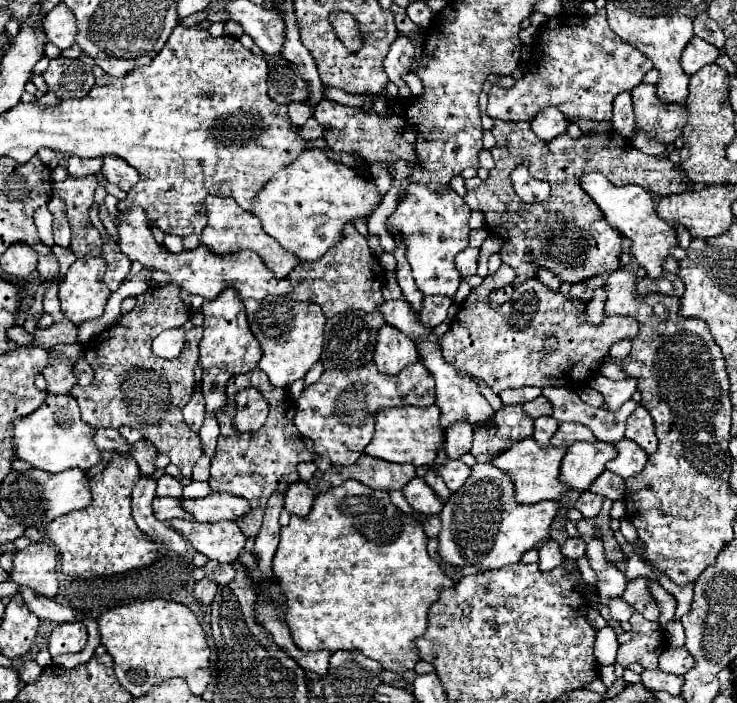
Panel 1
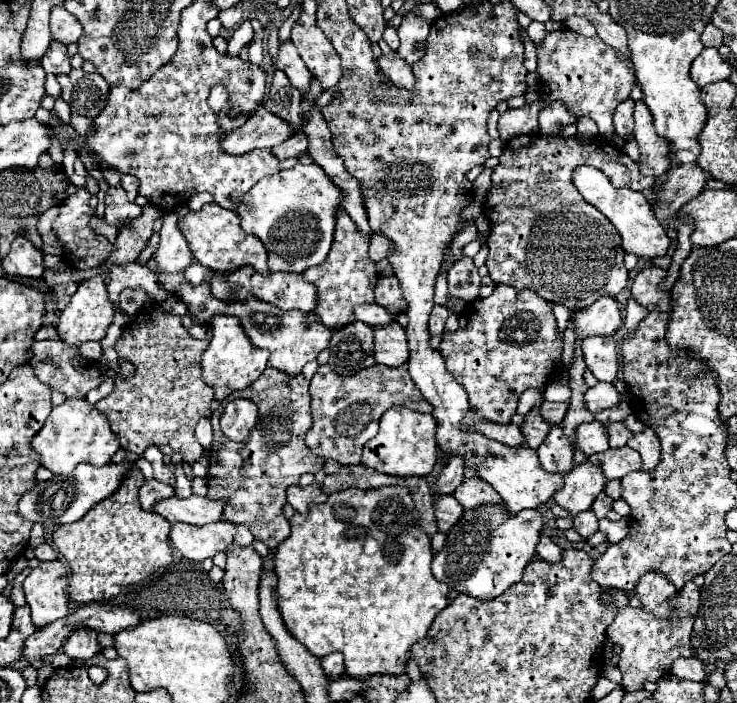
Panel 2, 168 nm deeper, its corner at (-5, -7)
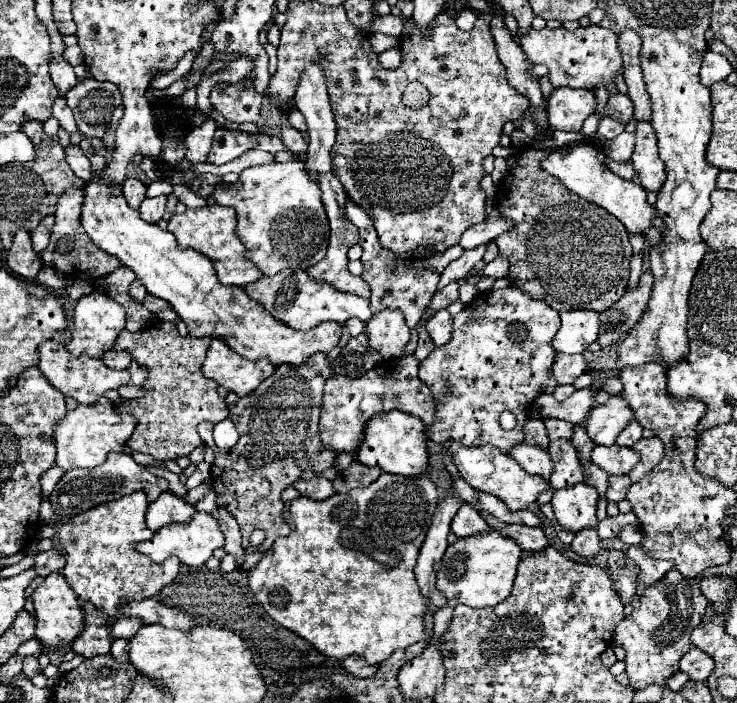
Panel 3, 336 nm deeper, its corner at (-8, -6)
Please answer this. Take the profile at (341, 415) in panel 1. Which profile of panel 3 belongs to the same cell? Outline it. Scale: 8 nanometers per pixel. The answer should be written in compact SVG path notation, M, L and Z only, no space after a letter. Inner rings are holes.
M414 356L384 360L362 378L348 378L348 376L332 376L326 380L324 386L324 400L322 400L322 416L320 416L320 438L324 446L334 448L336 452L350 450L356 452L360 445L360 436L364 434L366 422L378 412L402 410L406 414L418 416L424 426L432 424L436 414L436 406L432 406L432 396L426 386L422 386L418 378L418 362Z

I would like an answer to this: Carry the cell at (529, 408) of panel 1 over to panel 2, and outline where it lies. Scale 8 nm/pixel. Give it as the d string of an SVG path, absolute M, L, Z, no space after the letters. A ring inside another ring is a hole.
M543 401L541 403L541 417L549 423L549 425L559 425L565 417L565 411L567 411L567 403L549 403L549 401Z

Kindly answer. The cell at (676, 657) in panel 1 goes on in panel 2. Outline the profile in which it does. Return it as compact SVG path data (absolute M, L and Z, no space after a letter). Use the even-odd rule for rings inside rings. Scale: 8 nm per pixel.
M681 657L673 661L671 673L679 679L689 679L689 681L705 681L705 669L703 663L697 657Z

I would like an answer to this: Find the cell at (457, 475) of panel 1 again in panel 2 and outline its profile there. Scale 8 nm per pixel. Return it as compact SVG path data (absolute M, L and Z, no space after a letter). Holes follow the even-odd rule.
M471 477L465 479L453 493L453 497L465 507L465 509L473 509L479 507L481 503L491 503L491 501L499 501L501 497L497 495L497 491L493 491L493 487L489 487L489 483L485 483L481 477Z

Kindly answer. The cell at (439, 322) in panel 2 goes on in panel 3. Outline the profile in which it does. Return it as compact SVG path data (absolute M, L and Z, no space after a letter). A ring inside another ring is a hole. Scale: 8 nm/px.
M438 310L428 322L426 322L426 330L430 340L434 342L434 346L444 346L450 342L452 338L452 316L448 310Z

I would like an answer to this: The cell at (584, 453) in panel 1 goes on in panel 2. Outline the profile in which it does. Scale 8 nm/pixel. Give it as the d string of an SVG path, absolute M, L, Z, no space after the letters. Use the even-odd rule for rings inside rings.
M591 461L573 465L573 469L563 475L563 479L565 479L565 485L557 495L553 495L553 499L557 505L571 511L573 515L585 509L591 509L595 497L603 491L607 483L601 471L601 465Z

